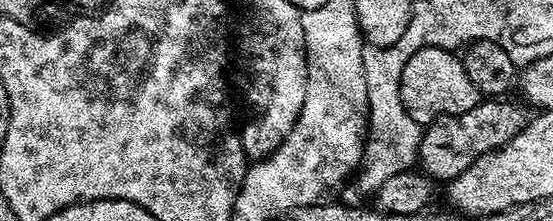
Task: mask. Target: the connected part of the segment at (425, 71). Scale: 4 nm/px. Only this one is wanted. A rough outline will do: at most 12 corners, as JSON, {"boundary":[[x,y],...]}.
{"boundary":[[420,48],[402,66],[414,122],[466,114],[482,99],[464,61]]}

